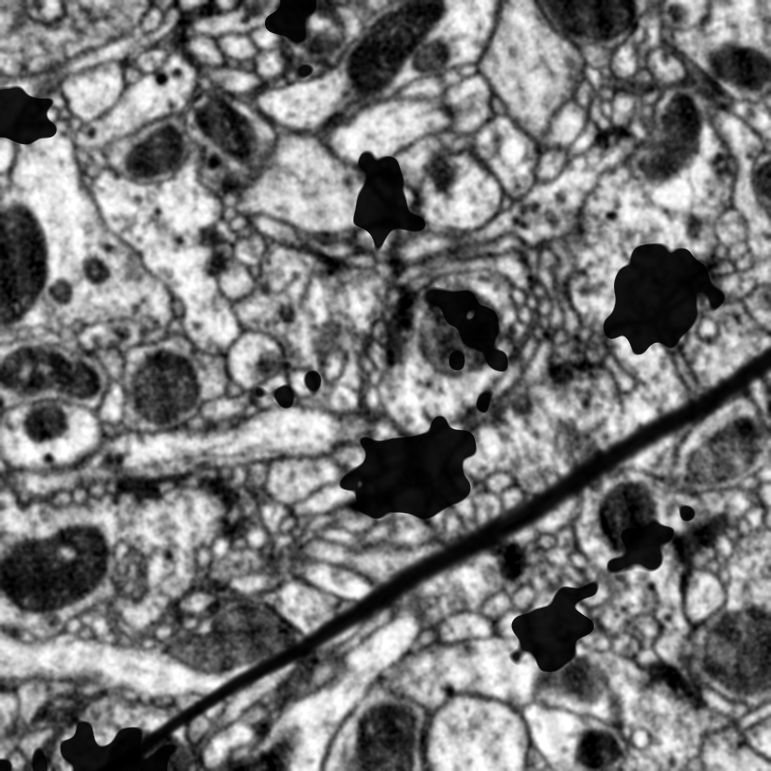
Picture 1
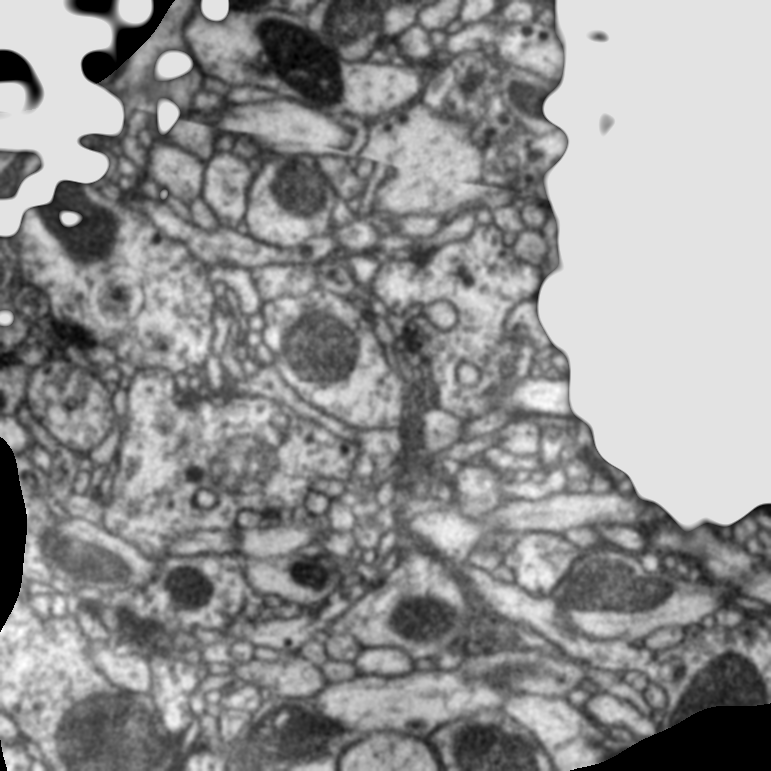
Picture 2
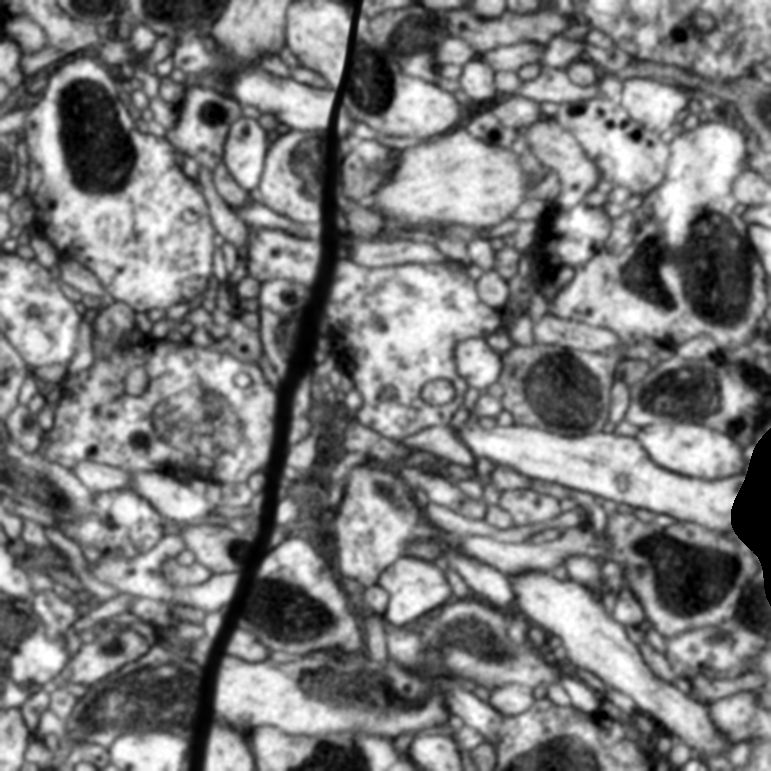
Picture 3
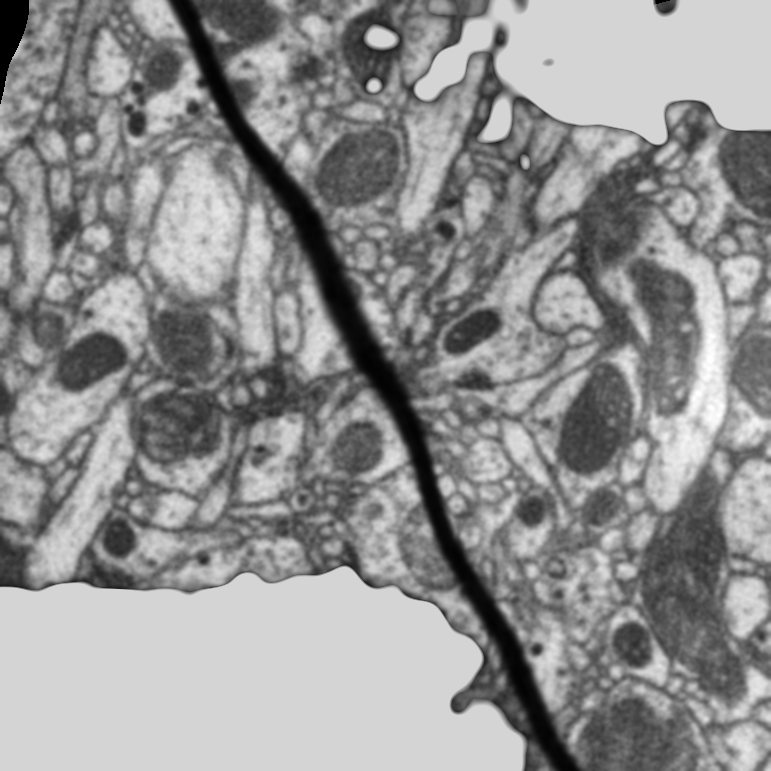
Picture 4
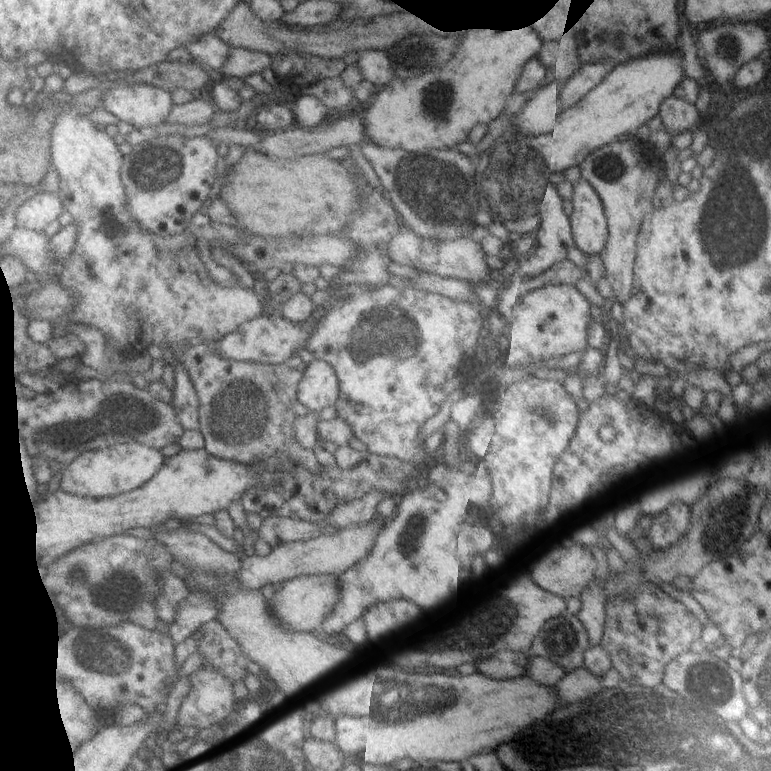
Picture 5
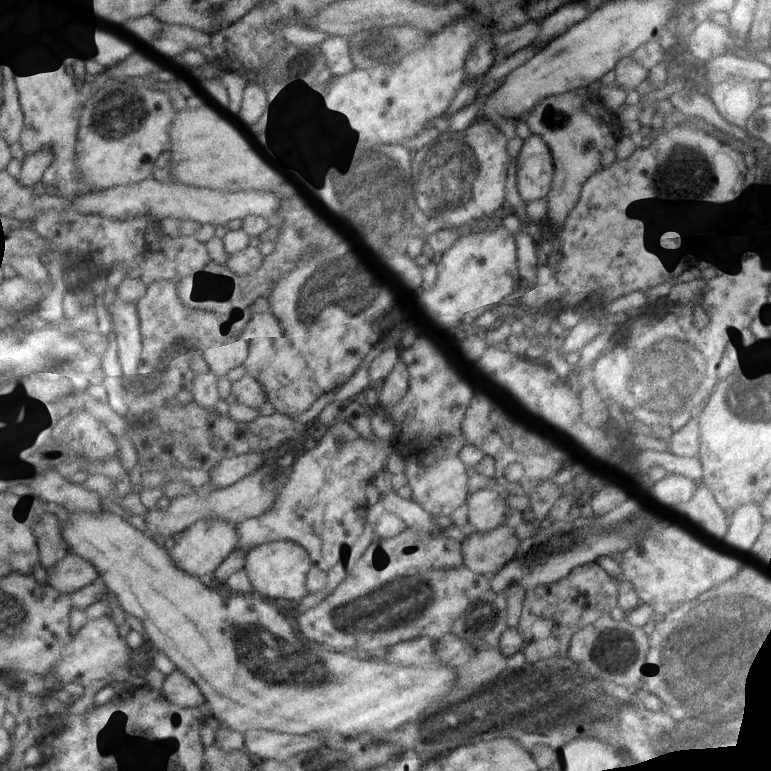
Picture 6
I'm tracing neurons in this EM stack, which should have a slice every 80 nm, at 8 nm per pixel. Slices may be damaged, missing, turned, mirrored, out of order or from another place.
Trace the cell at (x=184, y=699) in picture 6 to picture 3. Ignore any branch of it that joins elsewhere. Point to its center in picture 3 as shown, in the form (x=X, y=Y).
(x=512, y=700)

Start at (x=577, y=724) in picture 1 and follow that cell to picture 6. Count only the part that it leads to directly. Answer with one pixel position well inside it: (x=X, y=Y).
(x=585, y=760)

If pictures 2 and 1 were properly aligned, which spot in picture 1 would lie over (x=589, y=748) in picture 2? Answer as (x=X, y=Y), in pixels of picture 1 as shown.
(x=277, y=766)

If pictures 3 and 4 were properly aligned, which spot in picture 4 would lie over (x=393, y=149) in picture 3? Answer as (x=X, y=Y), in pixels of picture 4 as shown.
(x=162, y=322)

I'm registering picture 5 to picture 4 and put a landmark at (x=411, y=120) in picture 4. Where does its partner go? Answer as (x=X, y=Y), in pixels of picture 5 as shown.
(x=199, y=459)

